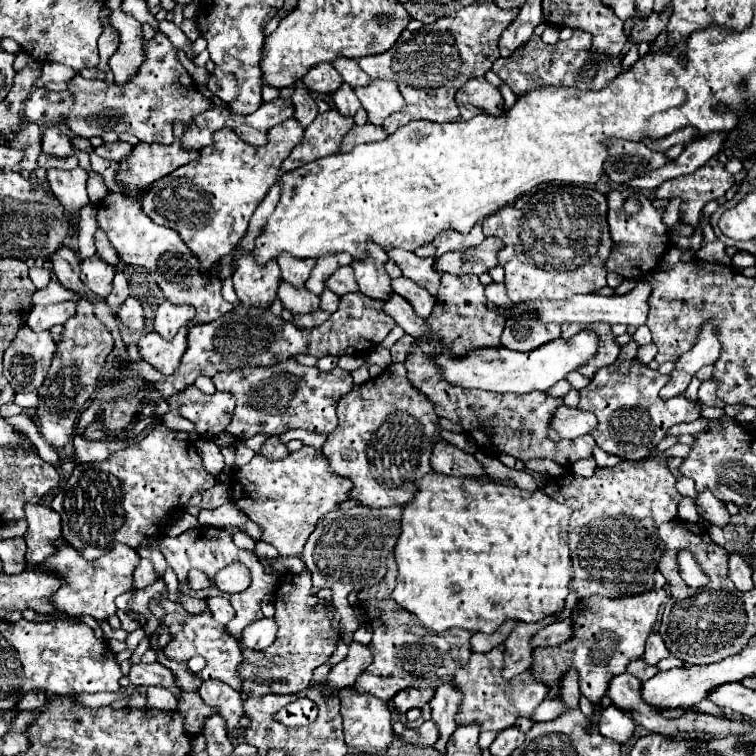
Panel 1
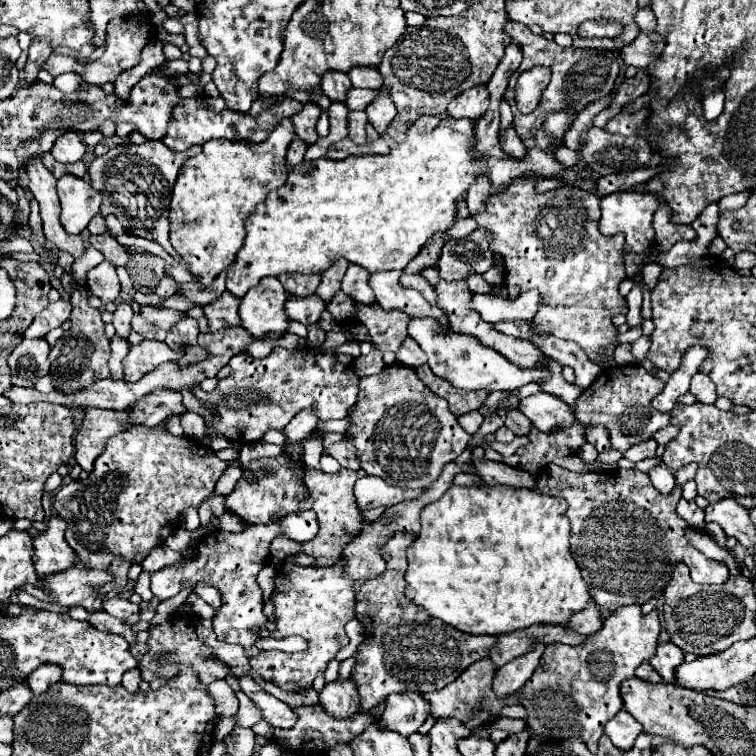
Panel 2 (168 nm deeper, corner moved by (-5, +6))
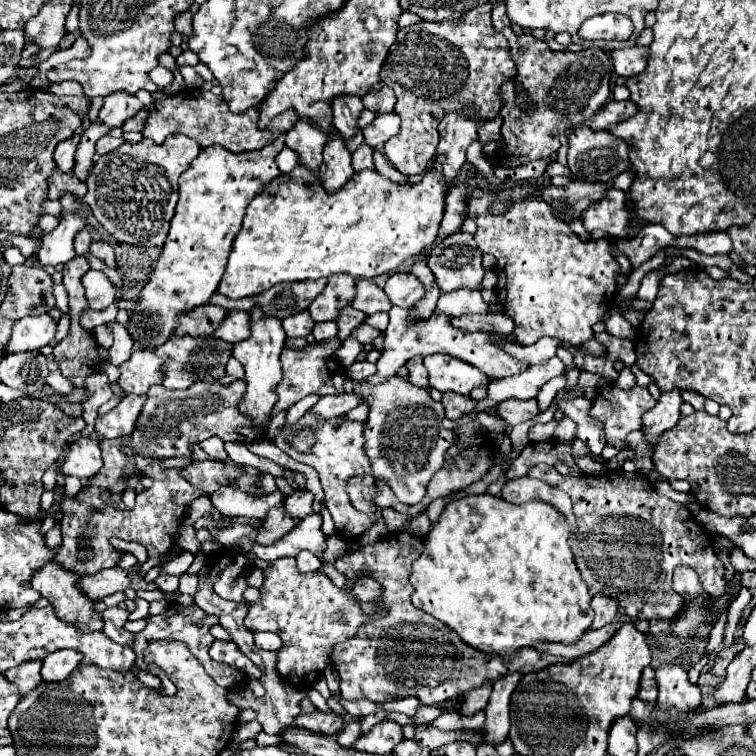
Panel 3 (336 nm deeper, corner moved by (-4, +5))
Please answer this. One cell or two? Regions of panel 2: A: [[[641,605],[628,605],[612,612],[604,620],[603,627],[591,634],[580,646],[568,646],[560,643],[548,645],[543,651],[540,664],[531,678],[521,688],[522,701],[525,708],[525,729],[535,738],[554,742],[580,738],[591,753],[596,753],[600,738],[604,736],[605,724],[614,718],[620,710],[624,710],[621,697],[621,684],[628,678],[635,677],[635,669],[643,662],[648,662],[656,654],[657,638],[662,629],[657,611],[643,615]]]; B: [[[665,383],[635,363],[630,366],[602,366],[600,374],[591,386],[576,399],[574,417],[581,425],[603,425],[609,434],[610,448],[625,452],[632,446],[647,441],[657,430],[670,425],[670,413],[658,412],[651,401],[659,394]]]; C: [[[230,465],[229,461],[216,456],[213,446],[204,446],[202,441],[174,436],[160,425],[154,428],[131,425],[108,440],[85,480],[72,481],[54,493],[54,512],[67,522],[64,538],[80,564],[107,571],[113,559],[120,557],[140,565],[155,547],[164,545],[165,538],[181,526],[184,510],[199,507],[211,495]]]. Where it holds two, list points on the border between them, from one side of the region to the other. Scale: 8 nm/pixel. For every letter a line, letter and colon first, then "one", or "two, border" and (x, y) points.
A: one
B: one
C: one

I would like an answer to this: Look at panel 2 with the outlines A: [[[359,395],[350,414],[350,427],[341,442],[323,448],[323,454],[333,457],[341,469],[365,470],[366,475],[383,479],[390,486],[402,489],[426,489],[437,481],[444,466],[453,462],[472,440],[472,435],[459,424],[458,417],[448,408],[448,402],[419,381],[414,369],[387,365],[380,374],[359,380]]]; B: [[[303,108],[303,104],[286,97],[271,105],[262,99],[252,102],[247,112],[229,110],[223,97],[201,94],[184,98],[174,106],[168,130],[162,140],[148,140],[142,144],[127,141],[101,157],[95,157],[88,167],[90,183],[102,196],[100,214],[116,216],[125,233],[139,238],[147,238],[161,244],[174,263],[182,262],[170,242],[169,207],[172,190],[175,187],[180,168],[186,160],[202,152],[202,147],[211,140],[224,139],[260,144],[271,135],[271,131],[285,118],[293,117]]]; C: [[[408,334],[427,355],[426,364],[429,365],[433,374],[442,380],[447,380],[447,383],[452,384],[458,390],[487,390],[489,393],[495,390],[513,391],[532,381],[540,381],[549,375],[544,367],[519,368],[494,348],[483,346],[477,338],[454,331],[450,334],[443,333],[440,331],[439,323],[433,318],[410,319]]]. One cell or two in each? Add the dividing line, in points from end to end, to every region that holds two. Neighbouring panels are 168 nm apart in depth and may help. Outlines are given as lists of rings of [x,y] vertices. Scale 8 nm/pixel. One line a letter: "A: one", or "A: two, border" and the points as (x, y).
A: two, border (344, 437), (346, 436), (354, 446), (361, 468)
B: two, border (162, 140), (169, 148), (175, 151), (181, 151), (193, 144), (200, 144), (202, 146)
C: one

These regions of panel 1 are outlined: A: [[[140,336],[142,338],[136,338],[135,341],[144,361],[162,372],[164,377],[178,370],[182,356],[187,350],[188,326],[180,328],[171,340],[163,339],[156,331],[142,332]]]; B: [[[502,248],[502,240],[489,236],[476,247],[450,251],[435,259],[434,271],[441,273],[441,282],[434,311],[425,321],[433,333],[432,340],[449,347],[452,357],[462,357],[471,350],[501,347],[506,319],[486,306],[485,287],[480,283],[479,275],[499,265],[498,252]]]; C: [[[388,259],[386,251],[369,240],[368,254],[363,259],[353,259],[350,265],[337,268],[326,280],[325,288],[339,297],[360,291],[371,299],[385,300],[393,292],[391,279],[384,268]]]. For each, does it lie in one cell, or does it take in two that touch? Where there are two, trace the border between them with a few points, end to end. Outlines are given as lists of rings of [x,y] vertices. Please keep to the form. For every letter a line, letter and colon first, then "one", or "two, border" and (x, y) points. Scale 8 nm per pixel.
A: one
B: two, border (441, 273), (473, 273), (478, 275)
C: two, border (349, 265), (354, 278), (359, 290)

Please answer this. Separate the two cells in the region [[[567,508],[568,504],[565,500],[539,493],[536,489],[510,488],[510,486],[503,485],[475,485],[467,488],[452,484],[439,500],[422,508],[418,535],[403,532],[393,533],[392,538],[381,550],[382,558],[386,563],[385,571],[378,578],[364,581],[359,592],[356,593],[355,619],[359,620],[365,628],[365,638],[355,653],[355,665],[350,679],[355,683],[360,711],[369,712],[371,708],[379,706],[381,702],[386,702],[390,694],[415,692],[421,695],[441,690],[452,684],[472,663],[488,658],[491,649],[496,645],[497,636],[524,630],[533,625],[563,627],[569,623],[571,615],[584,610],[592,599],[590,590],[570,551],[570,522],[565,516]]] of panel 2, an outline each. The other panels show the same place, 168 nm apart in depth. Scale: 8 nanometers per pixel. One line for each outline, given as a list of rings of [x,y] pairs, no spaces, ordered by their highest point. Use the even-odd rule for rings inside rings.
[[[452,484],[451,488],[448,488],[439,500],[427,504],[420,512],[420,531],[417,539],[406,550],[408,568],[404,576],[407,584],[404,591],[405,597],[417,606],[423,607],[432,617],[443,620],[460,632],[472,635],[497,637],[501,634],[514,633],[516,630],[524,630],[533,625],[566,626],[571,615],[584,610],[587,604],[592,601],[590,590],[586,586],[570,551],[570,522],[565,516],[567,508],[568,504],[565,500],[539,493],[536,489],[510,488],[510,486],[503,485],[475,485],[467,488]]]
[[[393,533],[381,550],[385,571],[378,578],[364,581],[356,593],[355,619],[365,628],[365,638],[355,653],[350,679],[355,683],[362,712],[386,702],[390,694],[415,692],[421,695],[441,690],[472,663],[488,658],[497,642],[494,636],[460,632],[405,597],[406,550],[416,539],[415,534]]]

